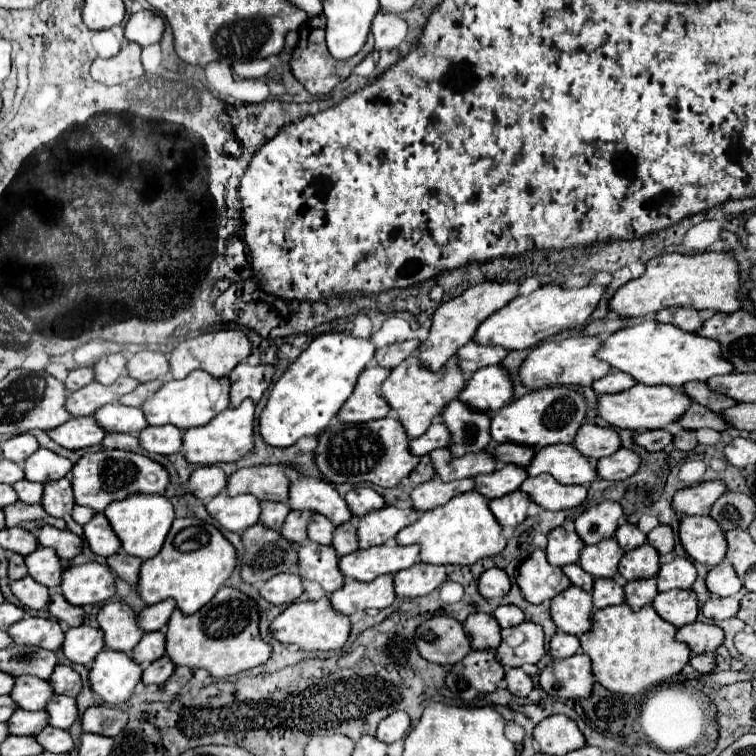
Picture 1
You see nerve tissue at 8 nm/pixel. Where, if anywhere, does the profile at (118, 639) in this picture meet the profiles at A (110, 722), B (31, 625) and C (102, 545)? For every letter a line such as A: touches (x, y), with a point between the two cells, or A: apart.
A: apart
B: apart
C: apart

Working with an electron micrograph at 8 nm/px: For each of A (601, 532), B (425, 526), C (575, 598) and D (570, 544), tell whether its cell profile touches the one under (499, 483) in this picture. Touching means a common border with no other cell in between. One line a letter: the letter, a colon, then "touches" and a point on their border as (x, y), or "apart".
A: apart
B: touches (481, 495)
C: apart
D: apart

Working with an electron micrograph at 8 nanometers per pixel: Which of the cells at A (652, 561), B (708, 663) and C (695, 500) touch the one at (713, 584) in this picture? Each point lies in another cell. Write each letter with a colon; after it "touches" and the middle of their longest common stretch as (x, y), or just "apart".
A: apart
B: apart
C: apart

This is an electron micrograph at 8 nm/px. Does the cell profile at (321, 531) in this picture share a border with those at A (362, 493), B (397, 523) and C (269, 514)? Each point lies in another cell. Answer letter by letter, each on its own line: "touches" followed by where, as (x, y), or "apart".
A: apart
B: apart
C: apart

